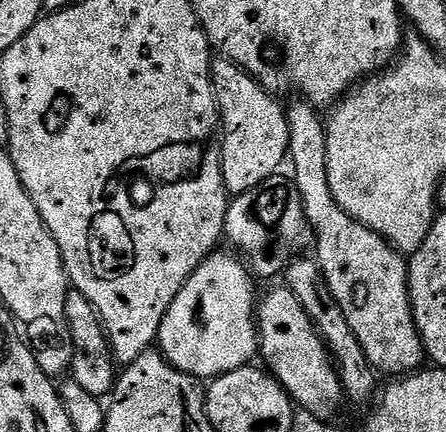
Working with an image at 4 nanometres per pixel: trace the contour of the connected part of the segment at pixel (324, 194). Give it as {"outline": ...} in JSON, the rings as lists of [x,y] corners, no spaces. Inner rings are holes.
{"outline":[[[295,100],[292,106],[286,107],[289,124],[289,166],[295,173],[294,189],[301,196],[302,210],[307,214],[307,225],[315,229],[315,246],[319,249],[317,261],[321,268],[329,292],[333,292],[333,300],[341,308],[345,320],[349,320],[349,328],[353,328],[353,336],[365,348],[365,356],[369,356],[369,364],[380,375],[406,376],[418,371],[425,362],[423,341],[415,323],[415,313],[411,311],[411,288],[407,285],[409,262],[400,251],[396,250],[387,239],[380,234],[361,225],[351,218],[337,204],[333,192],[329,188],[329,156],[327,155],[327,128],[324,119],[319,119],[320,111],[311,103]]]}

